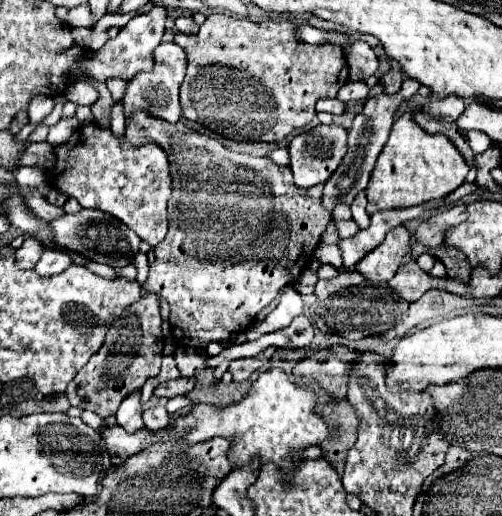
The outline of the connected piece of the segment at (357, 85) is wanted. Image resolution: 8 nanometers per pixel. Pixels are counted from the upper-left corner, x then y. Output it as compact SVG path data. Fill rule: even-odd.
M347 81L341 89L339 89L339 95L337 99L343 101L343 103L349 103L349 101L363 101L369 97L369 87L365 85L365 81Z

